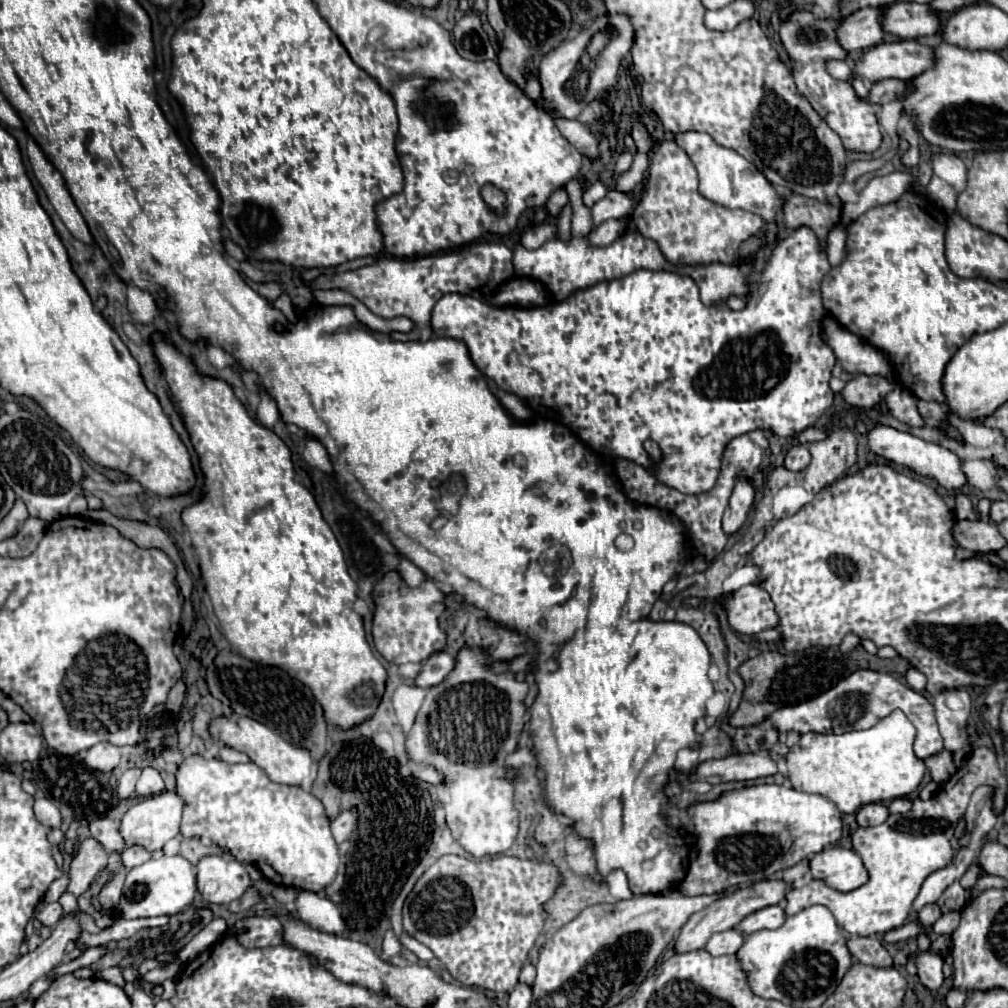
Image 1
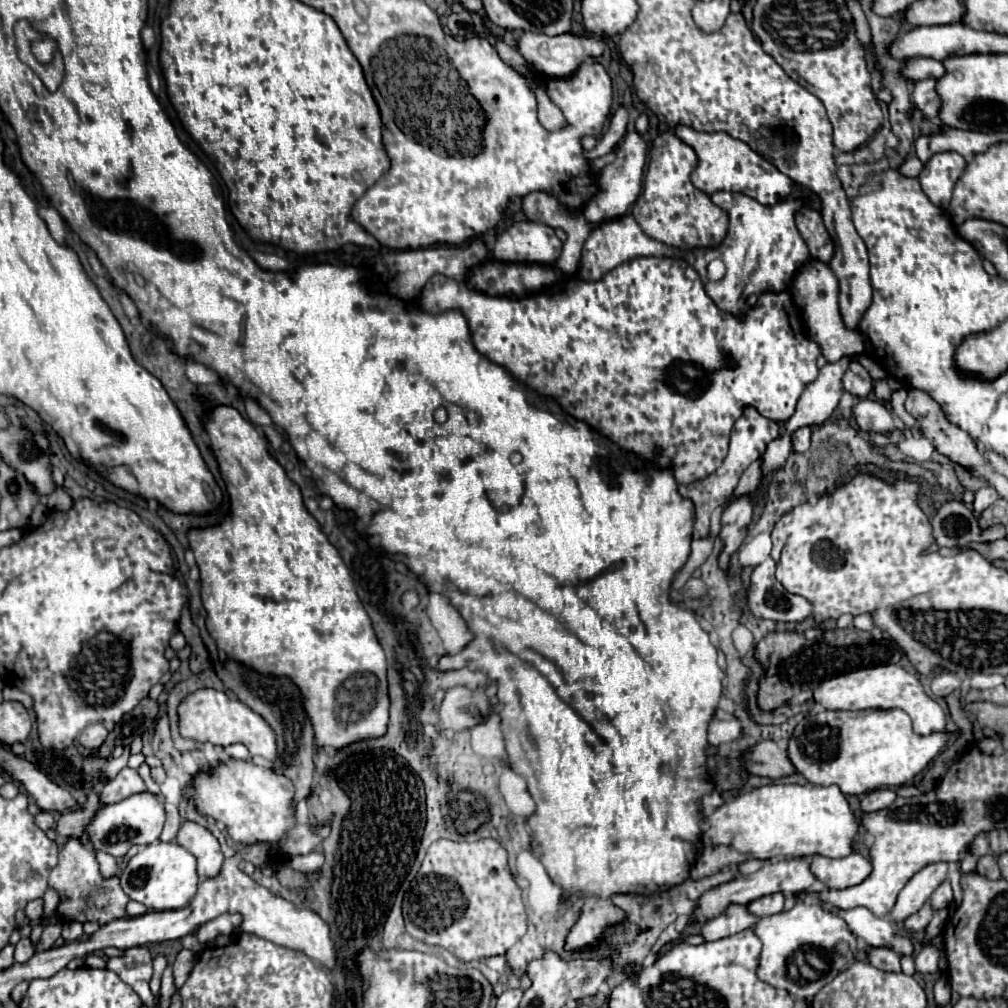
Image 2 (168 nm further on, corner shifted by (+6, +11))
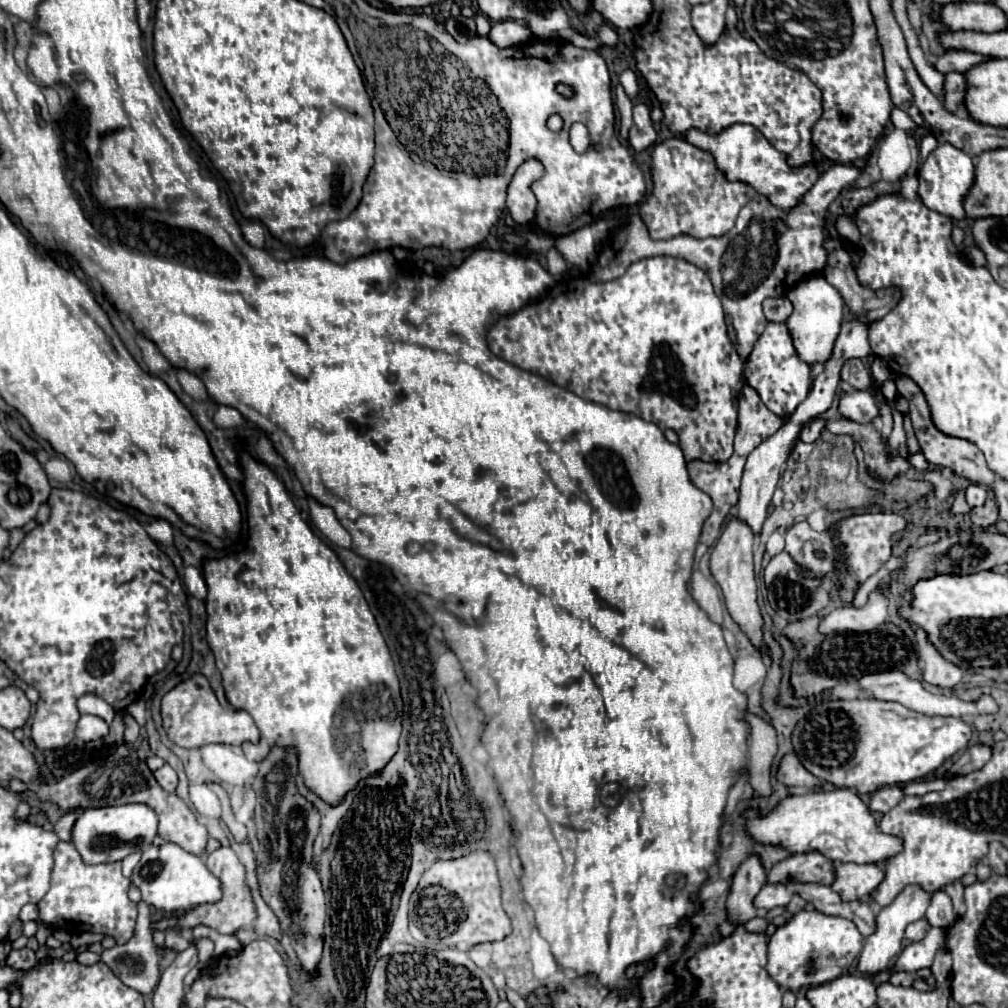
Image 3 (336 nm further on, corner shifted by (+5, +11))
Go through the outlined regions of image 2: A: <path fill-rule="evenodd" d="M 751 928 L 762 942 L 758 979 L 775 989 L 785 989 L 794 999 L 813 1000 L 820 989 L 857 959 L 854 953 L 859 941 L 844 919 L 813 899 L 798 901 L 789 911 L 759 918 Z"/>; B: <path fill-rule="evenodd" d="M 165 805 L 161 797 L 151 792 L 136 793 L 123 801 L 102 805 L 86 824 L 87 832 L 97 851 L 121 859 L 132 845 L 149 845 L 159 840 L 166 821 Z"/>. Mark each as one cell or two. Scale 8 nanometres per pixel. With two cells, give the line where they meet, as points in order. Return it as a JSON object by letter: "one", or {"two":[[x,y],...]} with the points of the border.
{"A":"one","B":"one"}

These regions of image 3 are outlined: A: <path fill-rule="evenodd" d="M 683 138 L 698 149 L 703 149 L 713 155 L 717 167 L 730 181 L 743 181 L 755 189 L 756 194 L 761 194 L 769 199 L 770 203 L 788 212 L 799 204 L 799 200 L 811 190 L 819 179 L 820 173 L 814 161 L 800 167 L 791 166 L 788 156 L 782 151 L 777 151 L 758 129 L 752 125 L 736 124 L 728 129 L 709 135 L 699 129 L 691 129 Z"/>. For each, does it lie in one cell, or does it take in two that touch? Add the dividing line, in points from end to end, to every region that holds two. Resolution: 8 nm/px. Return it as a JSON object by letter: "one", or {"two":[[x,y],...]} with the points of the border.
{"A":"one"}

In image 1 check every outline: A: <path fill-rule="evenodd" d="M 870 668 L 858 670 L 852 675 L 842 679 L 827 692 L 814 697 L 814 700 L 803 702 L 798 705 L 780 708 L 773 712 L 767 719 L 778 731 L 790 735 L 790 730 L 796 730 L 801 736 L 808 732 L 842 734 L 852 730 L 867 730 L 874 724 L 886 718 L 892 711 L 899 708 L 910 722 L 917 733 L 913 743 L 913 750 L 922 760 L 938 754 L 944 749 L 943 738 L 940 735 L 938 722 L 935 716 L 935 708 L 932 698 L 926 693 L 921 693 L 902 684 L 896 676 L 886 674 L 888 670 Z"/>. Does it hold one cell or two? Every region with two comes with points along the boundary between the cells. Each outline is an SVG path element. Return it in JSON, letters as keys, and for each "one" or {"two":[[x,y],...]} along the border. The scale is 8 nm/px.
{"A":"one"}

